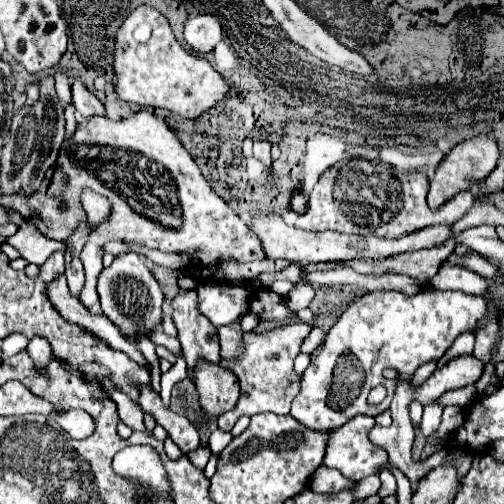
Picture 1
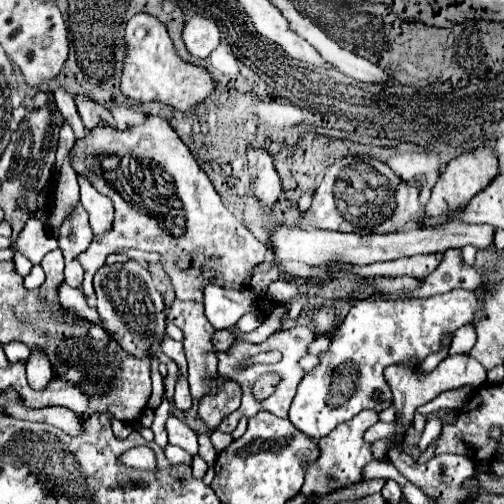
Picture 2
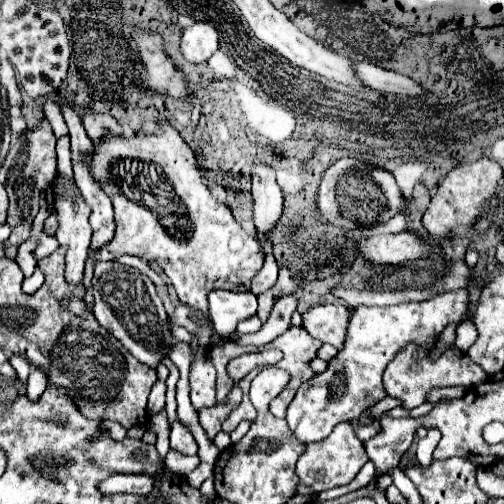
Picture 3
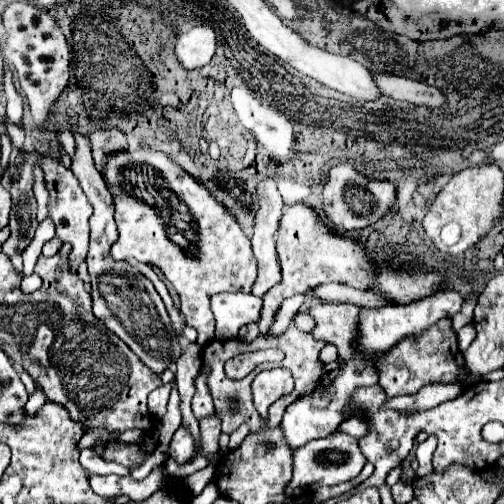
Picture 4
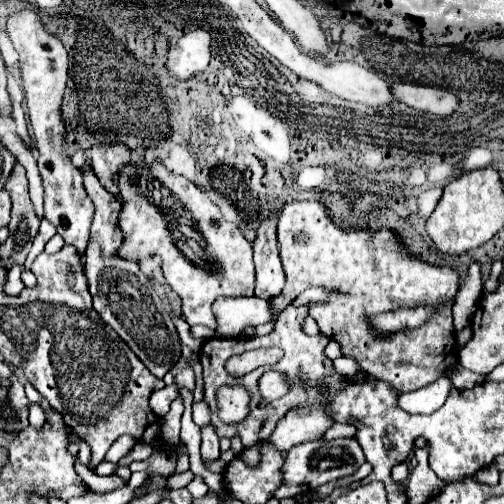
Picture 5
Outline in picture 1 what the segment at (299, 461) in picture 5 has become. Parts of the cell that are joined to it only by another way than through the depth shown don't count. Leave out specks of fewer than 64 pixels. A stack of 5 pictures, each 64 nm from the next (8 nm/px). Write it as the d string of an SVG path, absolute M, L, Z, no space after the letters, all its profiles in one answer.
M356 416L350 422L346 422L344 426L336 428L336 432L330 434L328 438L328 448L326 448L326 456L324 456L324 466L328 468L336 468L340 470L346 478L350 480L362 480L366 476L378 474L382 468L388 466L388 454L384 452L384 448L374 446L368 440L368 432L374 426L374 418L372 416Z

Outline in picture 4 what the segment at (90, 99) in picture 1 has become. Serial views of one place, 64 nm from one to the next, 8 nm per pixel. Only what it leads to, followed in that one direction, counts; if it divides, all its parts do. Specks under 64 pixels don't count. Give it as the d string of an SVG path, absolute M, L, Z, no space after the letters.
M96 130L96 132L88 132L88 138L92 144L92 154L98 170L102 168L102 160L108 152L128 150L126 136L120 130Z

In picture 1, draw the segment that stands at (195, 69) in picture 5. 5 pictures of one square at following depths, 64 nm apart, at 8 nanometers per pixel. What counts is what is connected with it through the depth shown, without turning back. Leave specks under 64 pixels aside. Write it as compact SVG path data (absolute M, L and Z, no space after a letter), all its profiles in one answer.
M198 14L186 20L184 40L196 54L208 54L222 40L220 20L212 14Z

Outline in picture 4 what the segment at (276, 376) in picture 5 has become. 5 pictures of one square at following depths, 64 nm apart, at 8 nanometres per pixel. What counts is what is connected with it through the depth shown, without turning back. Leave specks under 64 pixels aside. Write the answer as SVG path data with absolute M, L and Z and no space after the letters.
M270 368L262 370L252 382L252 398L258 414L268 420L268 408L274 400L278 400L282 394L290 392L294 386L291 372L284 368Z

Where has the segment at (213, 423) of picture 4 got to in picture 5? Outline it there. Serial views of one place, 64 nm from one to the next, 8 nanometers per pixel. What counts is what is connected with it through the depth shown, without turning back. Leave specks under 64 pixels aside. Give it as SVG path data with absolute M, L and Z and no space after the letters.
M206 424L202 430L202 458L204 460L218 460L220 458L220 444L216 436L216 428Z

